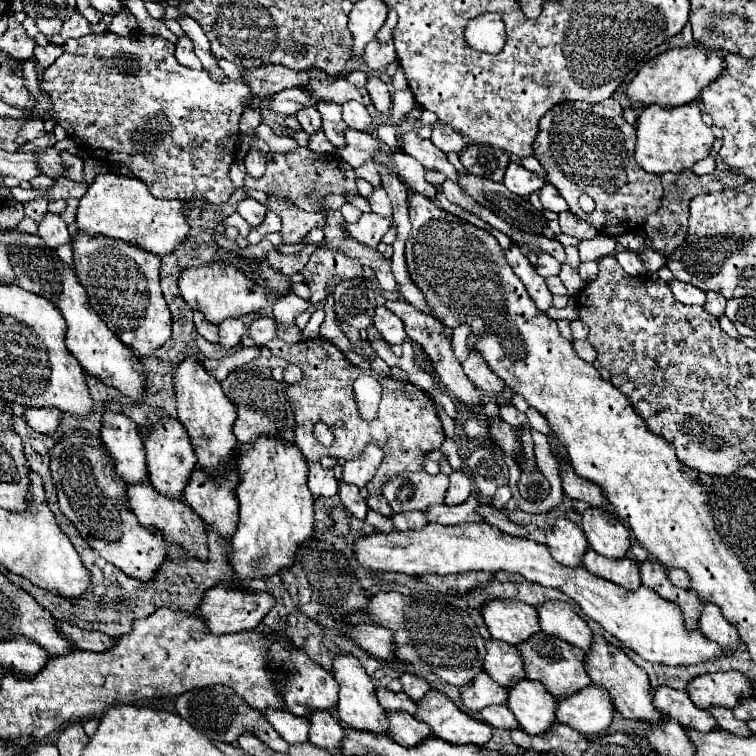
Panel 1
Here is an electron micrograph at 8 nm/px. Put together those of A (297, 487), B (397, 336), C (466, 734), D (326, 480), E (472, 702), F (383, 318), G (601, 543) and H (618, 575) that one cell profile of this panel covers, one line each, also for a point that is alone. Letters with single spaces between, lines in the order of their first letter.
A
B F
C
D
E
G
H

